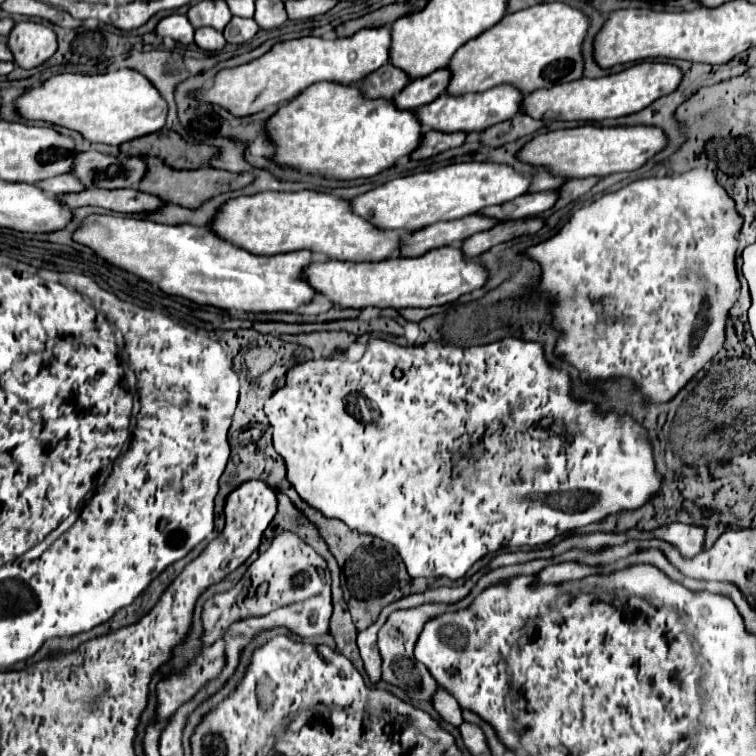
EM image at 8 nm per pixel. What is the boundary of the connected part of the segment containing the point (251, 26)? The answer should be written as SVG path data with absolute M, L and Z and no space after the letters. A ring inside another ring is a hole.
M231 18L223 30L223 36L229 44L245 44L257 34L257 30L259 26L253 18Z

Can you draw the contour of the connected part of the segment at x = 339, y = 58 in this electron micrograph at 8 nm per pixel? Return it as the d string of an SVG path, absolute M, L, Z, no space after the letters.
M391 26L385 28L369 28L359 30L349 38L297 38L275 44L261 58L237 66L225 68L215 76L215 86L211 90L201 90L201 96L195 96L205 102L219 104L227 108L235 116L251 116L263 112L269 106L277 106L281 102L289 102L299 96L305 88L317 82L339 82L339 84L359 84L389 62L391 52Z

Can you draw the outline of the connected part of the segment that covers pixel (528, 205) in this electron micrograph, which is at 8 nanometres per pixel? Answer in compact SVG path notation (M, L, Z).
M547 190L547 192L535 192L535 194L523 194L517 200L511 200L509 204L483 208L481 212L487 216L493 216L497 220L519 220L537 216L549 208L555 206L559 198L559 190Z

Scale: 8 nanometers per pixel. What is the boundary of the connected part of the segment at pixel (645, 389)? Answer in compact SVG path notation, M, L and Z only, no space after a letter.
M693 168L679 176L663 176L663 178L641 178L631 182L629 186L605 194L599 200L595 200L589 206L579 208L573 212L569 222L549 240L533 246L527 250L527 254L537 260L543 268L537 292L553 295L555 306L553 314L553 327L559 330L561 336L557 342L557 354L565 356L573 366L579 368L583 380L595 380L595 378L619 378L627 376L635 380L643 394L651 398L651 402L667 402L671 400L723 346L725 340L725 322L729 308L737 302L740 295L741 284L737 270L735 270L735 252L739 246L737 236L737 224L741 224L741 216L735 212L735 202L729 198L729 194L715 182L715 176L705 168Z

